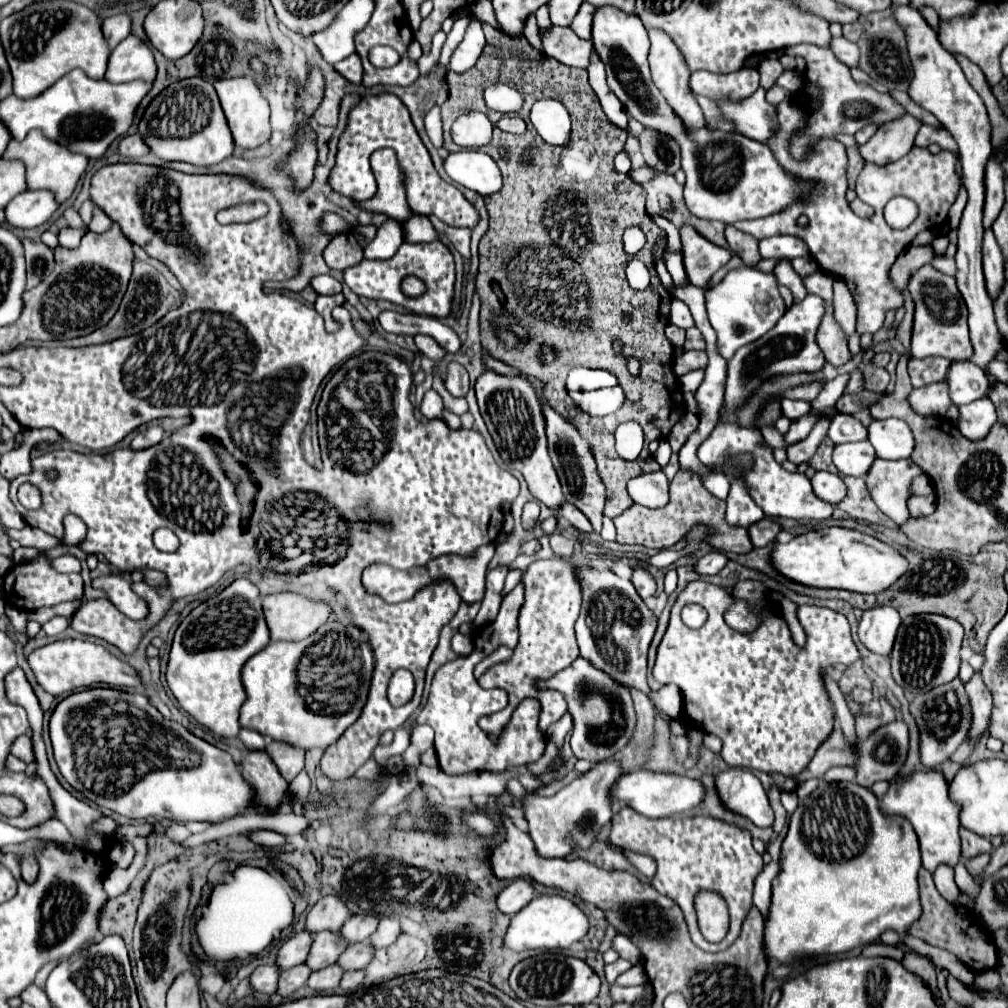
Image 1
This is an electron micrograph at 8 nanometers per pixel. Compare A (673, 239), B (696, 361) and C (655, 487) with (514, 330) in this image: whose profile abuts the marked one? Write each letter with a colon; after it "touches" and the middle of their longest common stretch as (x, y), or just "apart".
A: touches (659, 226)
B: touches (671, 367)
C: touches (635, 476)

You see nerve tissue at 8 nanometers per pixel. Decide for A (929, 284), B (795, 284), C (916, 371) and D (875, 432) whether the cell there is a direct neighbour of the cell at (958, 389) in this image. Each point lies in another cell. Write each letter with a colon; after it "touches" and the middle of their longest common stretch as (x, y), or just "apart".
A: touches (960, 360)
B: apart
C: touches (948, 369)
D: apart

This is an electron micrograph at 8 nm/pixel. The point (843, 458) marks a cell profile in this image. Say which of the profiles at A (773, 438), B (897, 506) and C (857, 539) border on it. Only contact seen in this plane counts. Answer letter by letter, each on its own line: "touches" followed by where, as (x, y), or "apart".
A: apart
B: touches (870, 467)
C: apart

